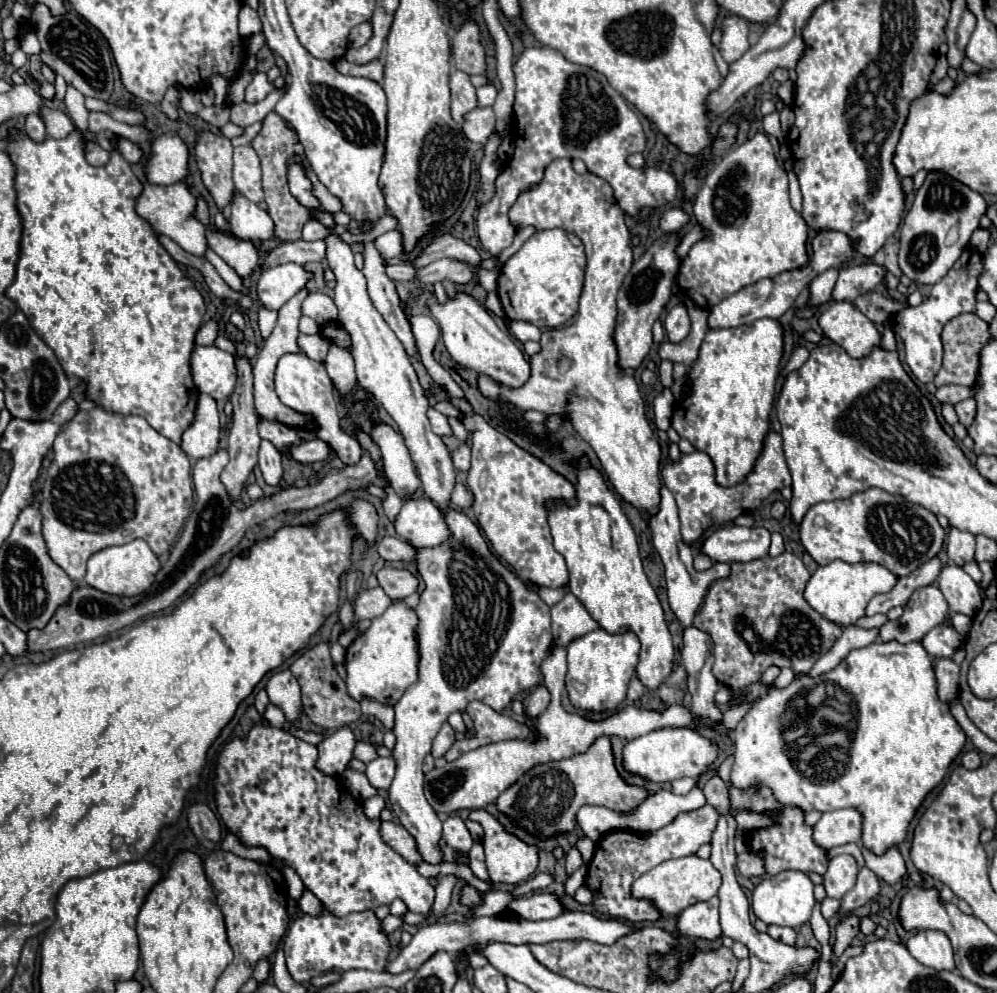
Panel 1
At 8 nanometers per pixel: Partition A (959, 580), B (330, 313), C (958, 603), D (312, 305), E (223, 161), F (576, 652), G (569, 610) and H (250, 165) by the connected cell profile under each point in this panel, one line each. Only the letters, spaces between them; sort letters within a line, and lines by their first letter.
A C
B D
E
F
G
H

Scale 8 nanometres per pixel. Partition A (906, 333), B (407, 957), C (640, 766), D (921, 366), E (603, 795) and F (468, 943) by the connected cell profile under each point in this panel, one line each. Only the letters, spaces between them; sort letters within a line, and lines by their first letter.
A D
B F
C
E

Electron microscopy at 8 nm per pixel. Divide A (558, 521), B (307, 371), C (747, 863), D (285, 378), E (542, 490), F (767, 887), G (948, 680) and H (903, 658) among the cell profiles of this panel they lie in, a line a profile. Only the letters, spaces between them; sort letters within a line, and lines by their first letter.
A
B D
C
E
F
G
H

